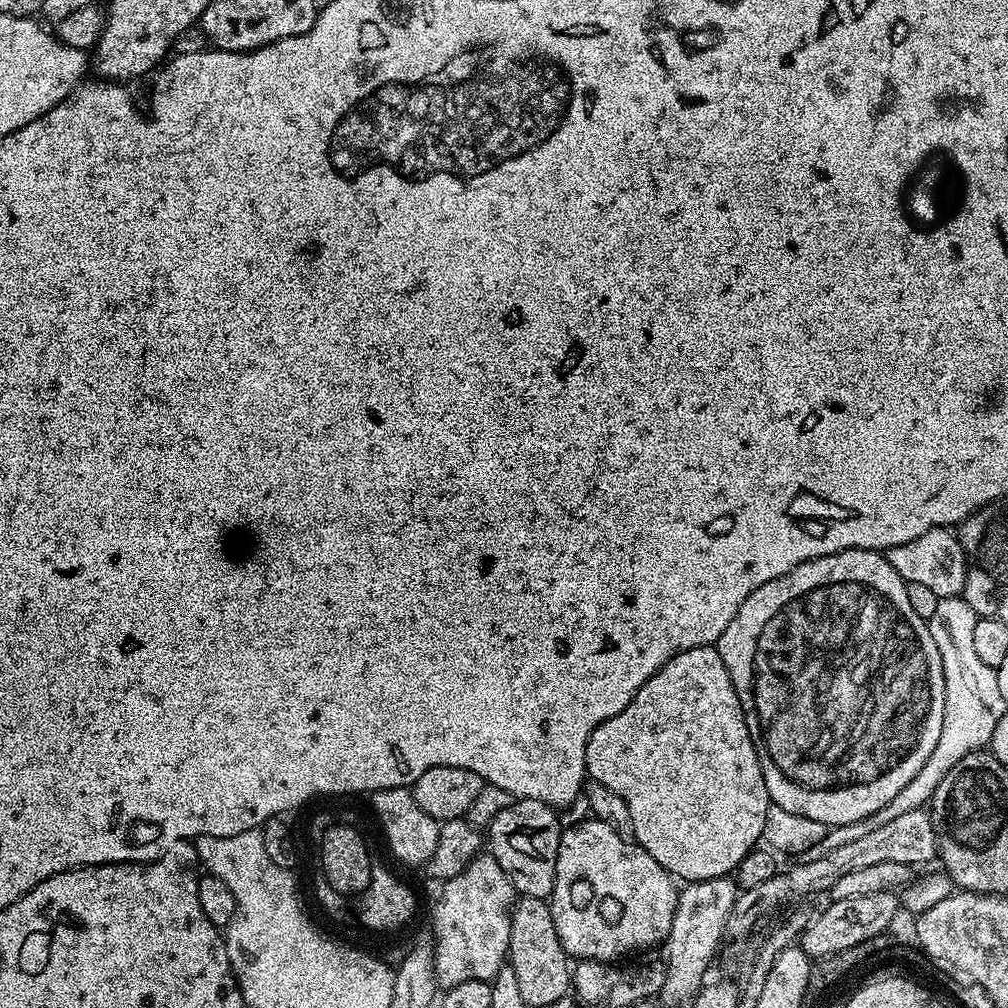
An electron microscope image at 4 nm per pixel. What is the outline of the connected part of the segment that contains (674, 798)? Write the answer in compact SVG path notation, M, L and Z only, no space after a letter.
M715 646L691 648L667 660L637 690L630 706L626 706L622 714L614 714L614 718L597 726L586 742L586 772L591 779L602 782L602 786L614 790L614 794L618 794L618 798L626 802L626 807L630 810L632 836L635 843L643 846L646 854L650 854L650 858L654 858L654 862L658 862L658 866L665 868L677 881L709 880L735 873L742 858L746 858L746 854L761 843L766 826L766 810L770 803L766 782L762 778L762 766L758 762L758 754L750 738L750 730L744 721L744 711L734 690L734 682L730 682L730 674Z

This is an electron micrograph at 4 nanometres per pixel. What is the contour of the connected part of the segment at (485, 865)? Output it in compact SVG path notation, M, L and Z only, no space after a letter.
M481 854L468 863L462 874L443 881L441 888L440 901L432 908L437 985L447 990L460 982L491 982L506 966L512 905L518 899L515 886L491 854Z

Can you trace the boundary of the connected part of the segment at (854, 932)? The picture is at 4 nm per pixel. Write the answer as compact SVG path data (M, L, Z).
M895 891L866 894L862 898L842 898L832 900L825 912L816 916L816 921L805 923L804 931L798 937L798 947L813 958L823 958L830 954L838 954L842 950L850 950L850 946L858 946L862 942L883 936L889 931L892 919L898 909L898 896Z

